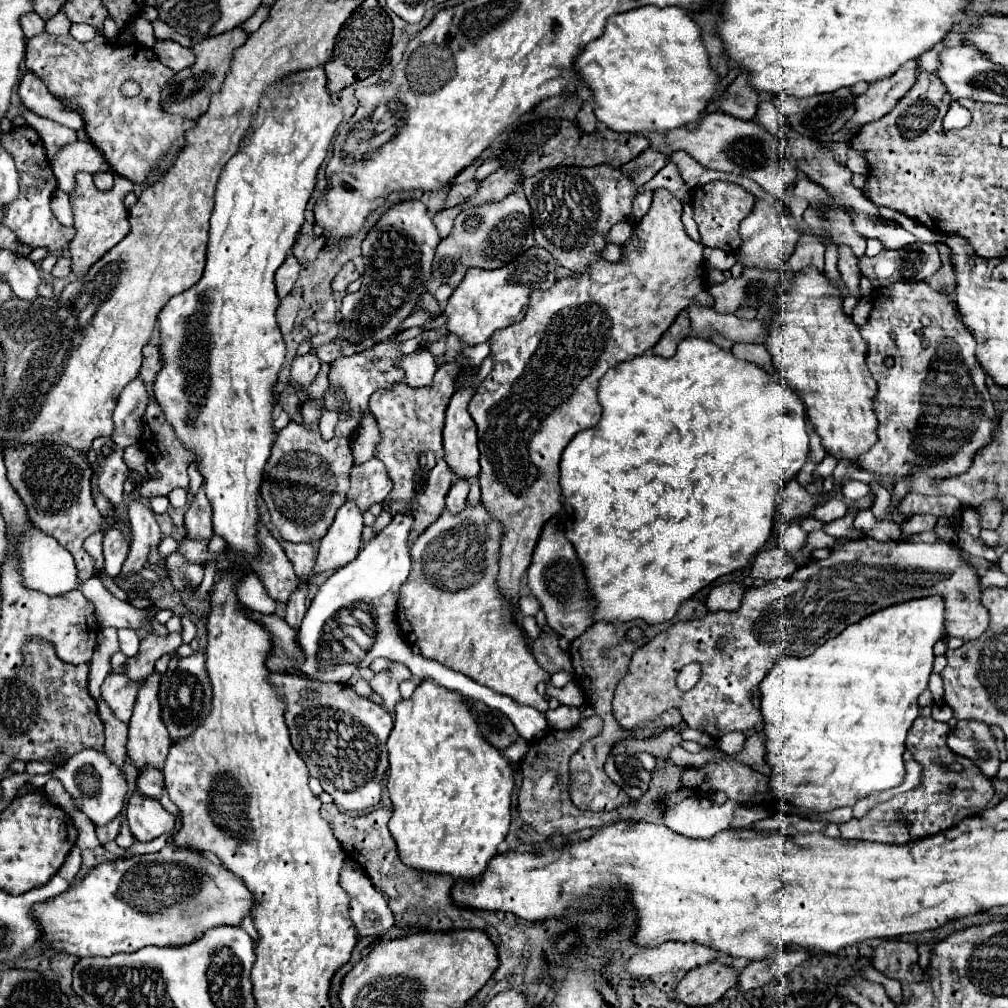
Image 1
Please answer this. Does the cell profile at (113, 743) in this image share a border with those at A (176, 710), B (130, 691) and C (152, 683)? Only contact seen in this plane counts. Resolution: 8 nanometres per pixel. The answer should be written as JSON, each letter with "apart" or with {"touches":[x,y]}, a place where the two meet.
{"A":"apart","B":{"touches":[112,711]},"C":{"touches":[127,740]}}

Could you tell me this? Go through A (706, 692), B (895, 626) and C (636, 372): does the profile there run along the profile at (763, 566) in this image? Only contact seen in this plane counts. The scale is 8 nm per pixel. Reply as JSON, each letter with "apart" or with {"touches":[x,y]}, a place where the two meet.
{"A":{"touches":[783,578]},"B":"apart","C":{"touches":[755,554]}}

